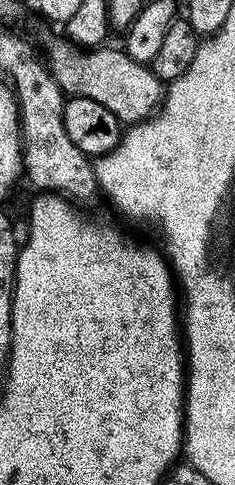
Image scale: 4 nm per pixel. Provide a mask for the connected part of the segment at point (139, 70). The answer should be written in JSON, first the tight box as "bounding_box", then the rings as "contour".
{"bounding_box":[44,35,164,123],"contour":[[[58,35],[47,39],[44,60],[63,94],[96,99],[96,103],[108,107],[108,111],[112,111],[112,115],[116,115],[116,119],[123,123],[137,123],[154,116],[164,96],[163,81],[150,70],[149,65],[141,65],[129,57],[125,48],[106,48],[80,49],[66,40],[65,36]]]}

